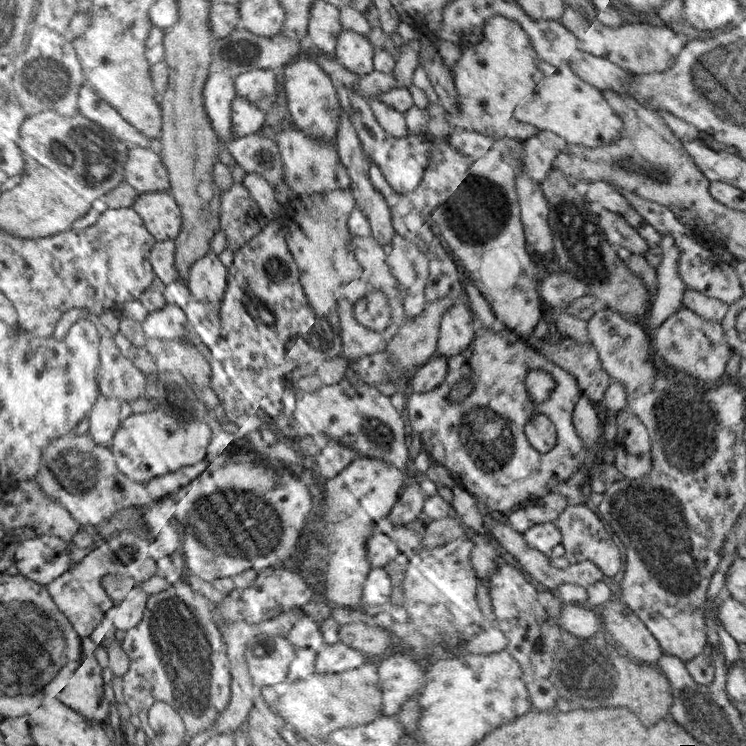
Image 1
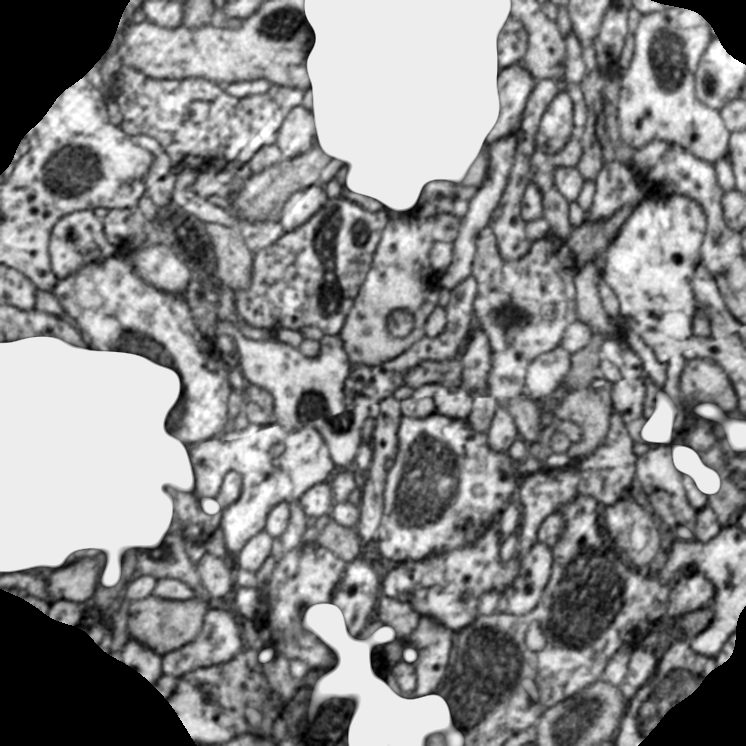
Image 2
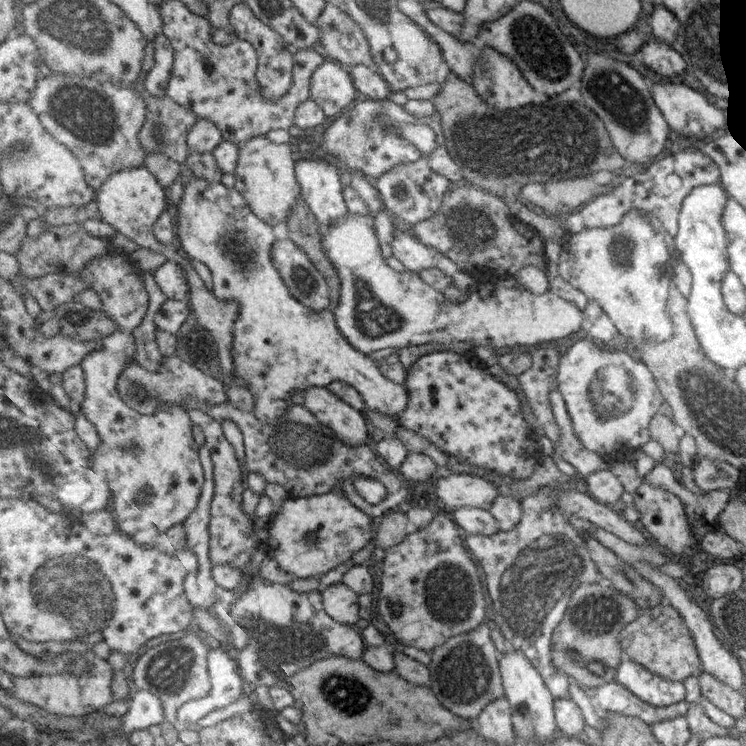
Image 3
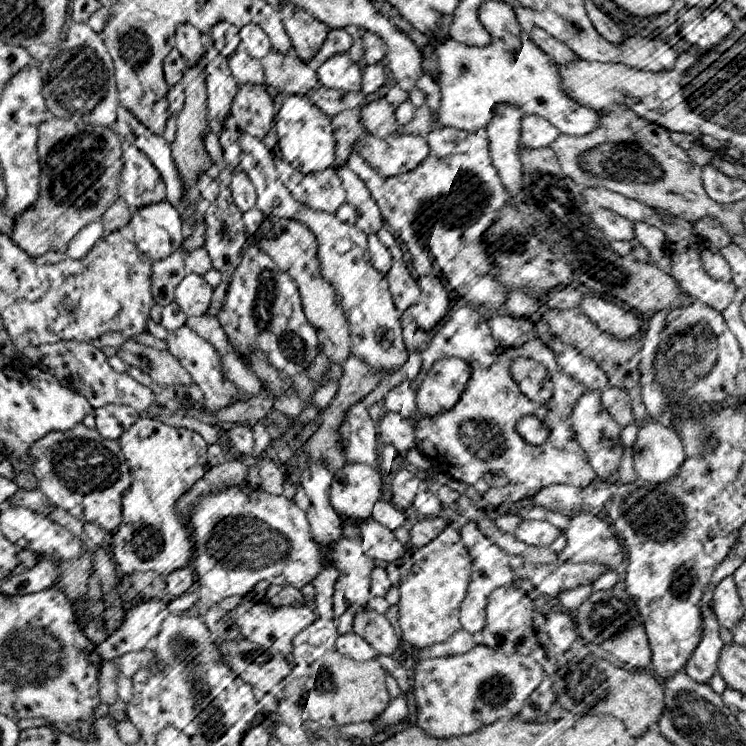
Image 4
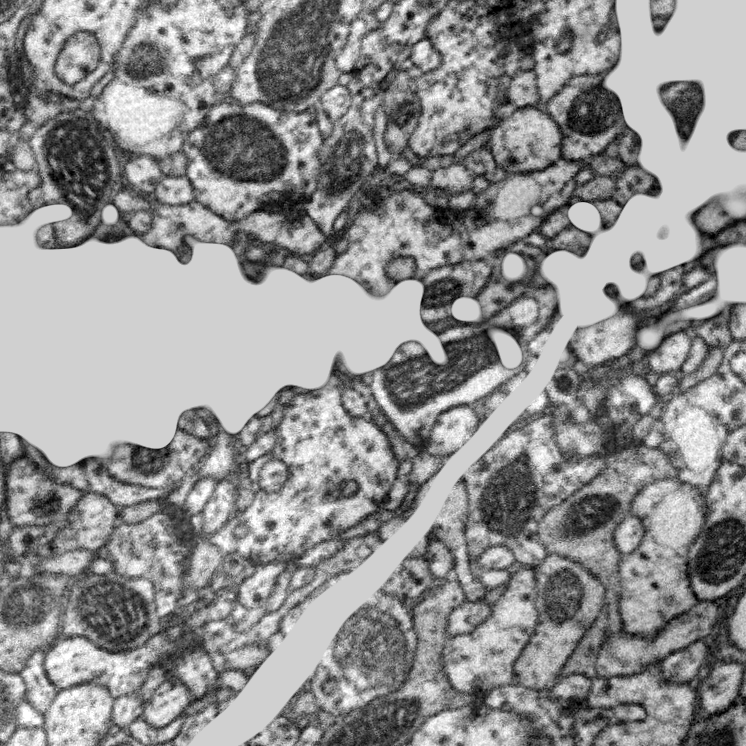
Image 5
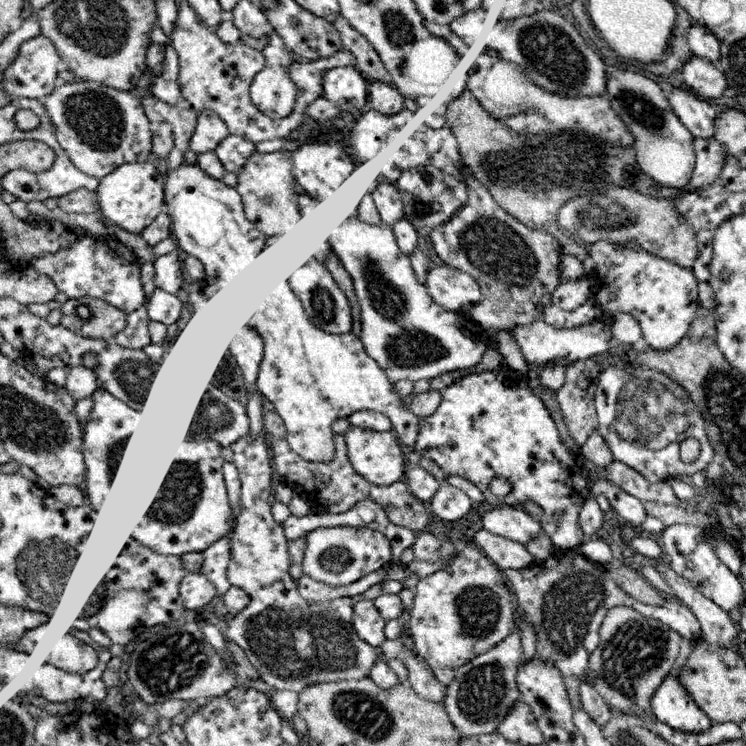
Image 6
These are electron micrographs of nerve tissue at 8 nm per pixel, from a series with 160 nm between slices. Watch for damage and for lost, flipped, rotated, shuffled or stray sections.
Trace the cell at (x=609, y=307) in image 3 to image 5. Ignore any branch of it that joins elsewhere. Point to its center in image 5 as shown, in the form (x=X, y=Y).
(x=475, y=663)

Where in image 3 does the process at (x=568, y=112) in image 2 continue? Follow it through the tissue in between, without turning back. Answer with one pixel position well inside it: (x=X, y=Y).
(x=332, y=88)

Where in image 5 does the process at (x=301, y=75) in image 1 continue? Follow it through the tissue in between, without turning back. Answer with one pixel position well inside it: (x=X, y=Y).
(x=600, y=332)

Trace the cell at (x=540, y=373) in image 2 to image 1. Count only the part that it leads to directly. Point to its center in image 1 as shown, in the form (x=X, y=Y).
(x=535, y=214)

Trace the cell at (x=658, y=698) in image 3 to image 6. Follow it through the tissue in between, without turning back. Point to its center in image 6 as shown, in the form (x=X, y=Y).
(x=672, y=704)

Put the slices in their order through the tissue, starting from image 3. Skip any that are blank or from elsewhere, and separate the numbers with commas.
3, 6, 5, 4, 1, 2

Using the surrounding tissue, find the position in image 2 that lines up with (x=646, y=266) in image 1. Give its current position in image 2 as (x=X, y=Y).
(x=625, y=445)

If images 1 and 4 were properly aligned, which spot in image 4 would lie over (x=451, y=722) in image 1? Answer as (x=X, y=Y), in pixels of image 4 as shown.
(x=435, y=721)

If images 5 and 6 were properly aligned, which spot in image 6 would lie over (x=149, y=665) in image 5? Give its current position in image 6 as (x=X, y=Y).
(x=692, y=615)

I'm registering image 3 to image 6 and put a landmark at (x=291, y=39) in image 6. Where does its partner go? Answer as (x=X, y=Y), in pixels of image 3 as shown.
(x=287, y=35)

